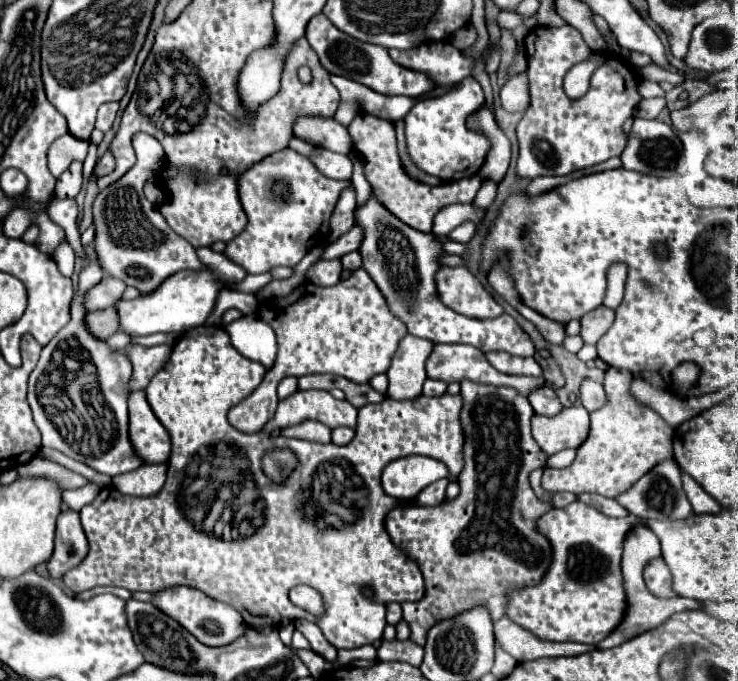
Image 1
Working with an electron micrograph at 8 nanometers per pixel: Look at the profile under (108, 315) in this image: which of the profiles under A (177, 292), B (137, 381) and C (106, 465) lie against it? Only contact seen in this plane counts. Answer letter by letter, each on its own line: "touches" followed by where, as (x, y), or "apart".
A: touches (117, 317)
B: apart
C: touches (88, 330)

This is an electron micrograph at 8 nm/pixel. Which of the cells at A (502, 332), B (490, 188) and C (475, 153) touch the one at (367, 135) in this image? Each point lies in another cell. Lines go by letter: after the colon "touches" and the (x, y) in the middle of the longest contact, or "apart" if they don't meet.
A: touches (398, 216)
B: touches (477, 192)
C: touches (459, 179)

